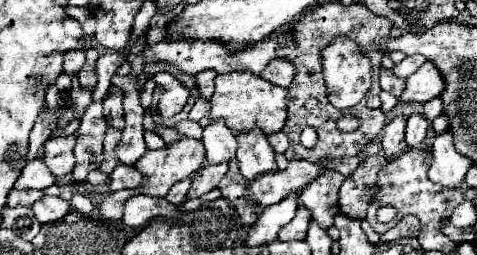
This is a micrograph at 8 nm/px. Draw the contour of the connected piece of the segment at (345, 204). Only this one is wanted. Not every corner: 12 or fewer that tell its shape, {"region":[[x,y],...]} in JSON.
{"region":[[368,157],[340,187],[342,213],[366,217],[388,157]]}

